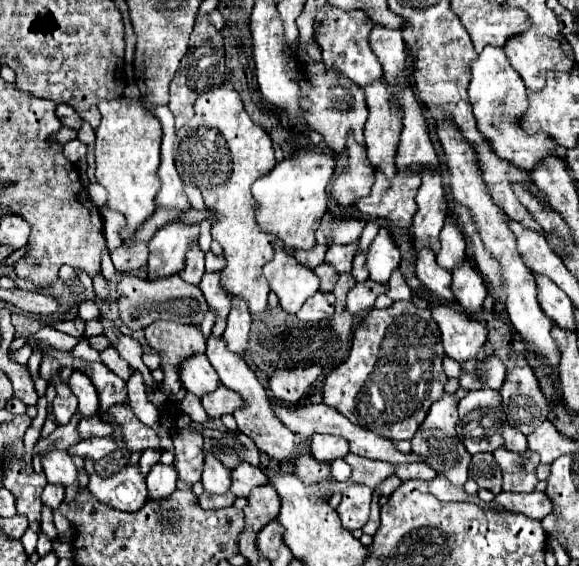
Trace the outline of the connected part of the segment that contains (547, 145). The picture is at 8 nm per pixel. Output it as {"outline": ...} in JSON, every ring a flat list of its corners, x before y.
{"outline":[[485,46,483,52,471,64,471,82,469,82,469,102,473,106,473,114,477,118,477,128,485,134,491,144,493,152,503,160,509,160,515,166,531,170,541,156,557,154,557,144,547,138,545,134,525,134,519,128,519,116,527,108,527,92,519,72,509,64,505,50,499,46]]}

